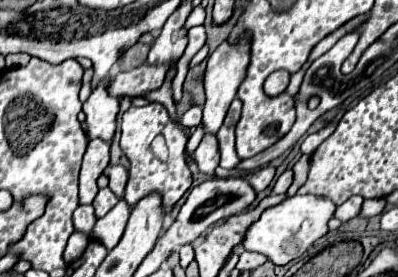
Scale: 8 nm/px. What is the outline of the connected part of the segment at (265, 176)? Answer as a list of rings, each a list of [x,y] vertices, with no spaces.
[[[267,165],[267,167],[261,167],[259,171],[255,171],[255,173],[249,177],[249,183],[251,183],[251,187],[259,193],[259,191],[263,191],[263,189],[267,189],[267,187],[271,185],[273,177],[275,177],[275,167]]]

